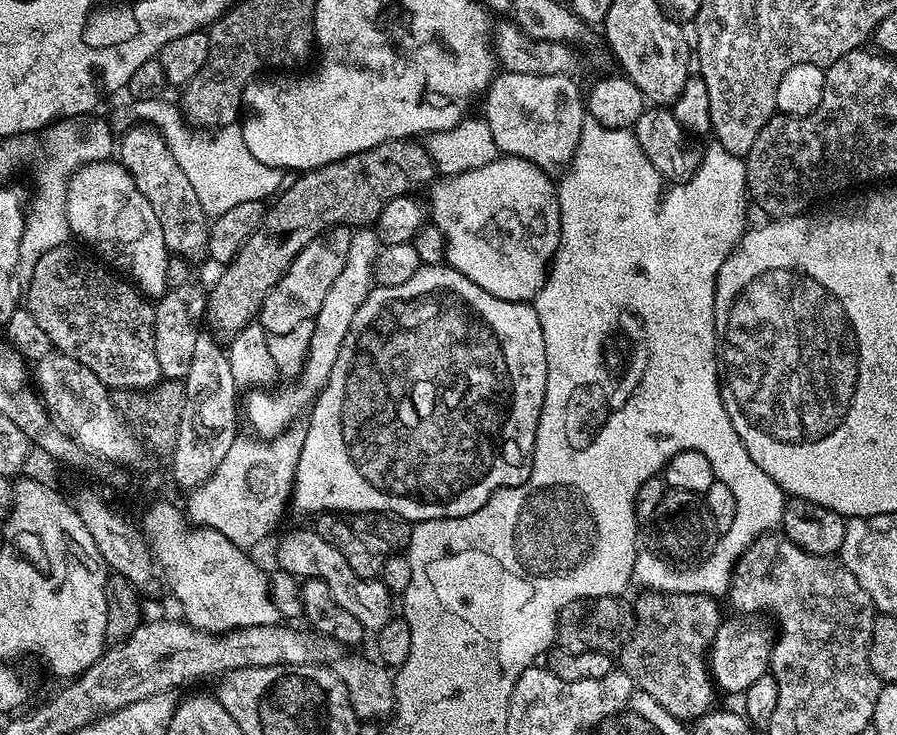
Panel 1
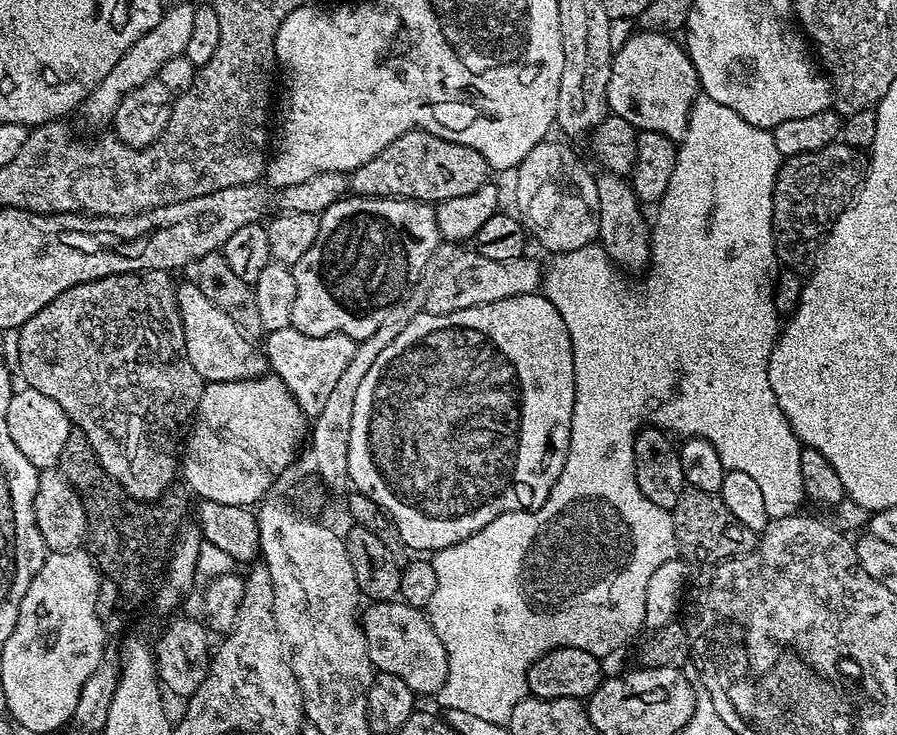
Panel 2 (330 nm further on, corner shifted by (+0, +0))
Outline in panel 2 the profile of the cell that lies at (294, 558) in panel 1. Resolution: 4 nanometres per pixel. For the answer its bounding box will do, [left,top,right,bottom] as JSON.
[362,599,448,697]

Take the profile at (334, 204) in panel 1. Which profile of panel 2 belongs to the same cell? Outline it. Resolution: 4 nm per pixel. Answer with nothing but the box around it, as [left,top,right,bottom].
[348,130,490,202]

